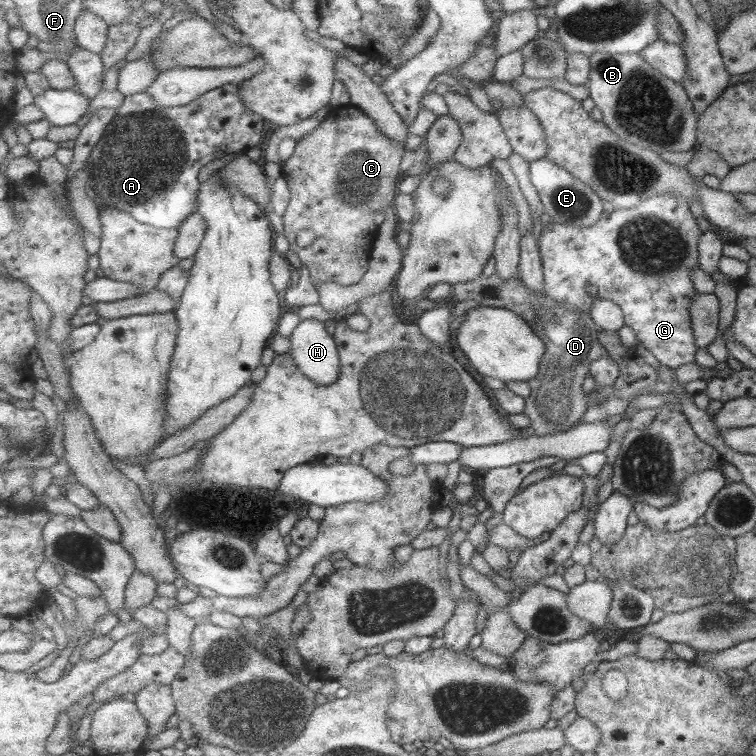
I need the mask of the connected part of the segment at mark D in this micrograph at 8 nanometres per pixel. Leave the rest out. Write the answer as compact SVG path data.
M498 271L492 276L484 274L478 279L456 284L453 297L458 301L473 300L480 306L508 308L524 316L528 323L537 330L551 346L544 358L545 372L540 372L535 379L529 380L534 392L528 398L525 414L532 418L532 434L552 435L567 431L588 410L588 395L583 392L582 383L589 376L589 368L594 360L607 354L607 349L599 342L600 329L588 313L582 312L575 305L560 303L547 294L532 292L521 274L514 279L504 280Z

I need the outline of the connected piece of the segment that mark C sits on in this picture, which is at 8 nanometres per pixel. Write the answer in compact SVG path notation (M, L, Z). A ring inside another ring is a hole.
M354 104L343 105L342 107L336 108L318 130L309 134L304 140L299 141L294 156L292 156L290 160L287 160L282 166L283 176L287 180L291 190L291 199L284 218L284 234L289 239L291 244L290 248L294 250L301 258L301 261L308 266L314 284L319 285L334 282L350 287L354 284L360 284L360 282L366 278L371 268L372 248L374 248L374 242L376 242L378 230L380 230L380 225L376 222L376 218L378 218L378 214L382 213L388 216L392 207L395 205L395 200L400 193L398 189L399 183L405 176L406 167L404 154L406 154L406 150L405 144L398 144L396 140L388 136L386 132L383 132L383 129L376 124L374 117L368 114L362 107L358 107ZM306 229L314 230L314 232L318 234L316 242L310 248L302 248L302 246L299 245L299 234L302 230Z

